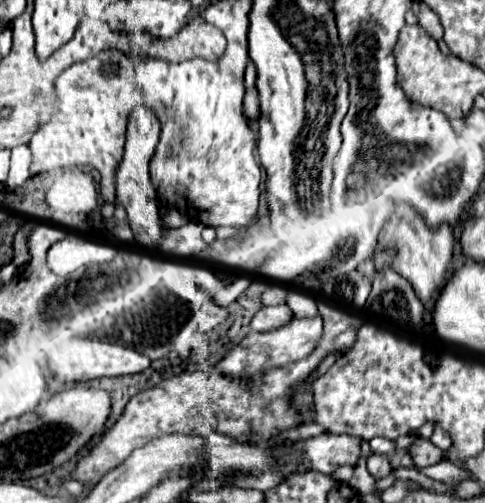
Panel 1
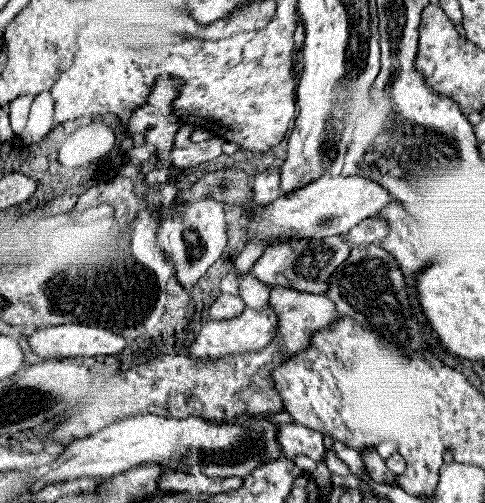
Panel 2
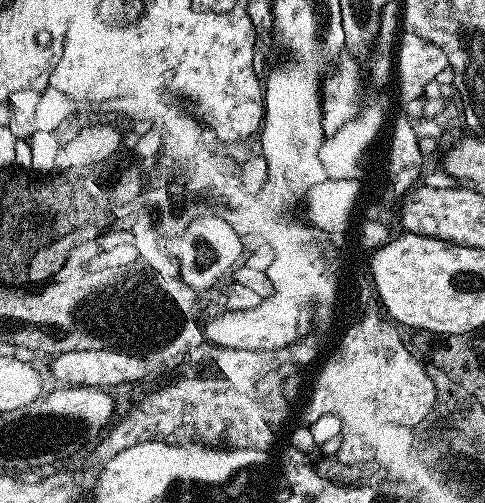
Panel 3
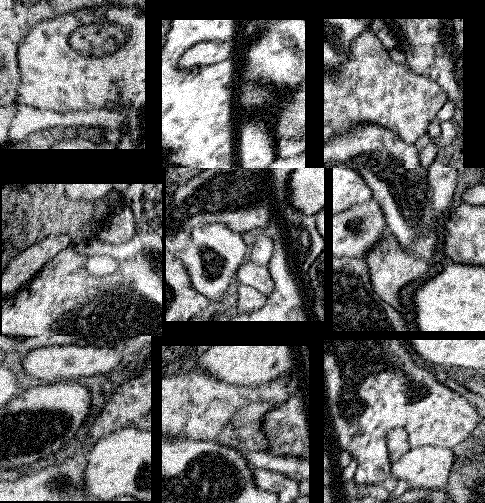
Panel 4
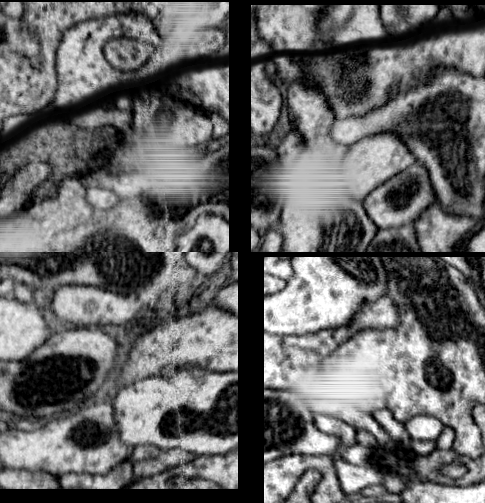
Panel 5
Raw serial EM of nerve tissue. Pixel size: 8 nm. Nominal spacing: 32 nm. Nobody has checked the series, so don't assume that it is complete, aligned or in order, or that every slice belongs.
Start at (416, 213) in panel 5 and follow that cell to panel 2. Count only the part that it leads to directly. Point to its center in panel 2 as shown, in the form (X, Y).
(369, 230)

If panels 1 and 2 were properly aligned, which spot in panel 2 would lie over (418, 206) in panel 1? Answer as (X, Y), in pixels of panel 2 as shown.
(409, 203)

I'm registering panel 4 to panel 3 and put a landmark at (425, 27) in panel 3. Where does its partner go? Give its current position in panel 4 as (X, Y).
(427, 67)

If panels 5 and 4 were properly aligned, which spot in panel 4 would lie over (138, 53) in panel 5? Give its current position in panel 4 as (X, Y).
(115, 38)

